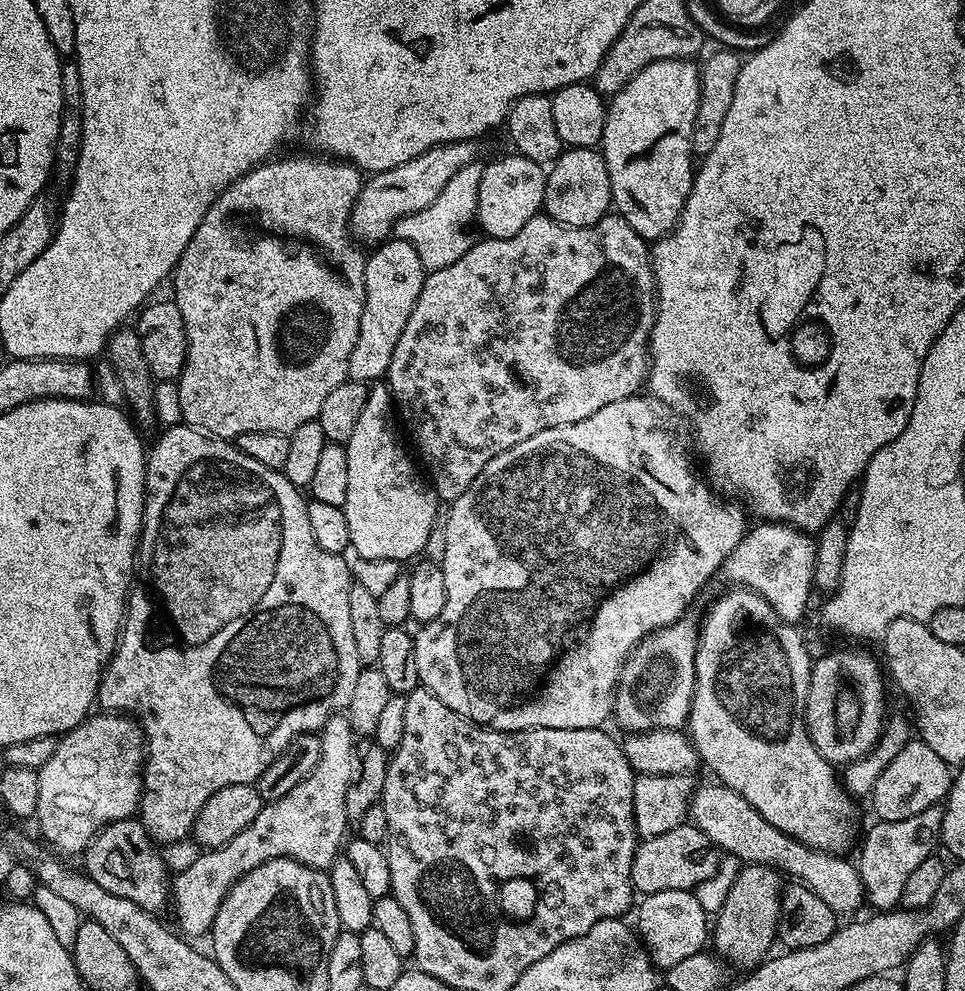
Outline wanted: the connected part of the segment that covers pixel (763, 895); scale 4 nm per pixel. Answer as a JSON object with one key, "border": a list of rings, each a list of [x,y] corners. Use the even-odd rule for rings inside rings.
{"border":[[[745,863],[736,876],[726,902],[714,916],[714,944],[717,957],[725,956],[736,964],[756,966],[769,955],[768,947],[777,939],[776,919],[780,916],[781,877],[767,864]]]}

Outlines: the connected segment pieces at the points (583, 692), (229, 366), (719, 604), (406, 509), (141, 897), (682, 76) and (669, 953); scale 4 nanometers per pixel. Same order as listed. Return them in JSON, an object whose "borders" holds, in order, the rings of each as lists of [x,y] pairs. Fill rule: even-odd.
{"borders":[[[[637,394],[610,402],[602,406],[602,410],[594,410],[590,418],[542,430],[534,434],[534,438],[510,446],[510,450],[490,458],[468,489],[447,505],[448,517],[442,520],[446,606],[442,606],[438,618],[427,621],[416,632],[414,662],[418,662],[421,685],[442,698],[442,702],[459,716],[465,716],[474,724],[495,728],[497,732],[521,732],[531,728],[600,728],[603,720],[611,715],[624,659],[644,637],[685,615],[684,610],[700,587],[715,572],[717,575],[721,571],[724,559],[731,556],[734,546],[738,546],[745,536],[745,509],[739,503],[725,502],[713,491],[707,479],[696,477],[683,446],[675,444],[671,434],[660,425],[657,405],[642,397]]],[[[315,155],[296,156],[293,160],[273,159],[271,162],[265,162],[253,168],[247,176],[240,177],[210,206],[194,238],[190,238],[182,258],[176,263],[176,270],[170,284],[176,287],[174,303],[182,314],[182,322],[188,339],[186,362],[178,377],[178,402],[182,402],[183,423],[199,428],[201,432],[209,436],[235,438],[247,432],[290,434],[298,426],[302,426],[302,422],[317,419],[322,410],[322,402],[326,402],[330,390],[334,390],[348,379],[348,363],[350,354],[354,350],[354,342],[358,342],[358,330],[364,305],[366,256],[365,253],[359,252],[361,249],[357,247],[350,235],[352,207],[356,205],[356,199],[362,187],[362,173],[356,165],[339,158]]],[[[739,586],[733,587],[728,591],[732,592],[718,597],[713,602],[712,609],[704,616],[704,624],[702,620],[698,628],[696,693],[692,699],[692,714],[689,716],[686,725],[692,745],[696,748],[697,757],[702,761],[702,764],[705,764],[716,775],[713,777],[719,783],[726,788],[732,788],[738,794],[742,794],[742,798],[746,798],[746,802],[750,802],[750,806],[754,806],[754,810],[758,810],[758,814],[762,814],[762,818],[766,818],[766,822],[770,822],[770,826],[774,826],[788,836],[800,840],[801,843],[807,844],[809,848],[816,848],[829,854],[847,853],[844,851],[855,840],[856,843],[858,840],[858,832],[856,836],[856,808],[852,805],[851,798],[844,793],[844,788],[840,785],[839,778],[836,777],[837,769],[829,760],[822,758],[822,754],[817,750],[810,738],[808,728],[804,725],[804,707],[806,706],[808,683],[810,682],[810,674],[814,663],[813,657],[808,657],[808,648],[804,645],[804,640],[800,637],[799,630],[796,629],[799,627],[795,623],[781,620],[779,614],[770,607],[764,596],[758,595],[751,588],[741,588]]],[[[376,387],[369,391],[366,406],[362,406],[362,418],[358,418],[354,430],[346,441],[348,449],[346,462],[350,470],[350,482],[346,490],[346,502],[343,509],[346,514],[346,526],[350,526],[350,548],[355,555],[368,560],[406,562],[408,559],[411,561],[421,555],[419,552],[427,546],[428,539],[432,536],[432,527],[435,524],[437,527],[438,497],[430,487],[429,481],[422,475],[421,469],[419,467],[416,469],[412,465],[412,460],[404,453],[403,446],[396,441],[396,428],[392,425],[392,416],[394,420],[392,393],[387,387]]],[[[129,818],[108,824],[103,828],[82,853],[83,871],[102,886],[102,890],[110,890],[118,898],[128,898],[150,913],[155,913],[170,900],[170,876],[168,868],[160,857],[151,836],[144,829],[139,819]]],[[[688,58],[683,60],[655,60],[650,66],[638,70],[638,74],[634,74],[634,78],[630,78],[630,82],[626,82],[624,89],[622,89],[621,92],[617,92],[606,104],[608,113],[606,114],[606,126],[604,127],[602,155],[608,167],[608,173],[610,174],[612,202],[619,216],[644,240],[649,242],[655,242],[659,240],[661,236],[667,236],[668,233],[675,228],[676,223],[680,220],[686,198],[692,189],[694,179],[692,127],[694,126],[694,114],[698,114],[698,102],[700,101],[700,68],[697,67],[697,65],[692,65],[692,63],[693,61]]],[[[671,888],[661,892],[649,892],[641,900],[644,901],[640,904],[640,913],[636,916],[635,927],[638,929],[638,935],[648,957],[657,969],[667,970],[670,966],[674,966],[674,962],[682,962],[682,958],[690,958],[694,954],[705,951],[704,943],[707,940],[709,943],[710,940],[710,916],[698,902],[695,891],[686,888]]]]}

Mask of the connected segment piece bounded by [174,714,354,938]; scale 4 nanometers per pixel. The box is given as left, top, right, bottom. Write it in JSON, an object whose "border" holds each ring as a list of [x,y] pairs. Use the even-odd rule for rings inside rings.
{"border":[[[347,715],[330,717],[324,729],[318,732],[318,739],[320,754],[309,776],[297,782],[282,798],[265,803],[249,828],[230,838],[230,842],[220,848],[201,851],[201,856],[177,880],[175,877],[174,902],[177,902],[176,912],[180,915],[185,937],[193,938],[203,932],[205,935],[212,927],[224,895],[259,864],[287,856],[290,860],[309,864],[311,868],[331,869],[346,840],[344,827],[350,824],[344,799],[354,775],[354,737]]]}

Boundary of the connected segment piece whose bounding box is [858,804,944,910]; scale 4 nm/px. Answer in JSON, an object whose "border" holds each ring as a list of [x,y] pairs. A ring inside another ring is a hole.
{"border":[[[935,804],[900,824],[891,824],[885,820],[873,823],[873,828],[865,836],[863,833],[864,846],[860,850],[858,867],[867,901],[873,904],[873,909],[892,910],[899,905],[906,878],[910,878],[910,874],[937,851],[936,844],[938,848],[943,821],[944,809],[940,804]]]}

